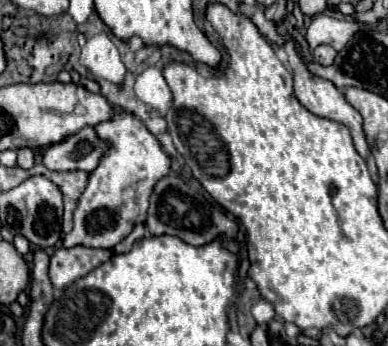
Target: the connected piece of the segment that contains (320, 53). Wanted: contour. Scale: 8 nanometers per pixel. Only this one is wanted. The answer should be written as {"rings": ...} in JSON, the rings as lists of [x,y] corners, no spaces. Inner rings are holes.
{"rings":[[[317,46],[315,50],[313,50],[313,60],[317,62],[317,64],[321,64],[321,66],[331,66],[331,62],[335,60],[335,50],[331,48],[331,46]]]}

